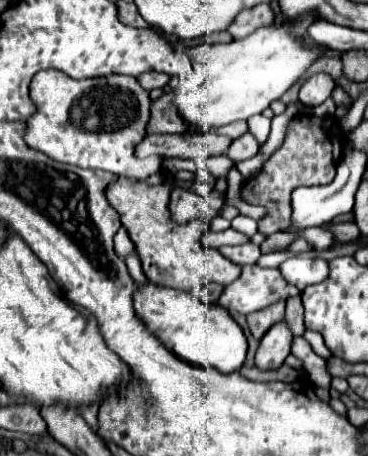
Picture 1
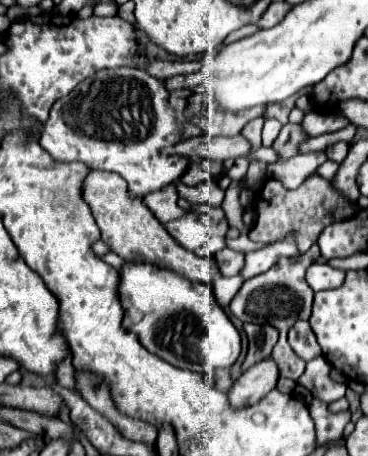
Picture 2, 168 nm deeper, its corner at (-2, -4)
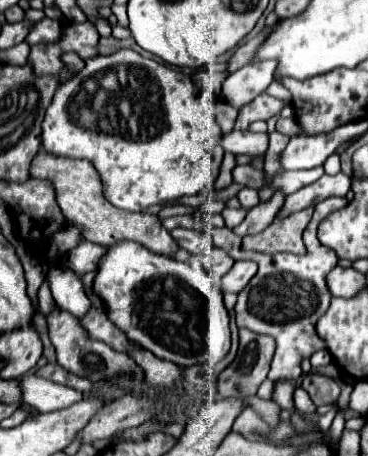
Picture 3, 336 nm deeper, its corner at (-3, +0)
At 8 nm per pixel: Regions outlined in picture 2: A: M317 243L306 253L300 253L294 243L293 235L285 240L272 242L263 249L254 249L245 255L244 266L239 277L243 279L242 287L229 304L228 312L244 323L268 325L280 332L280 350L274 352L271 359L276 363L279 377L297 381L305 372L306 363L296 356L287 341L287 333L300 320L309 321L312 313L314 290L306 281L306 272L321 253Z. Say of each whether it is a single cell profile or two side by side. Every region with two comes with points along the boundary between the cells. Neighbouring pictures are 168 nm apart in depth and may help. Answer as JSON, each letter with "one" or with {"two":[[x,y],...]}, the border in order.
{"A":{"two":[[300,253],[297,255],[281,256],[267,270],[243,281]]}}

